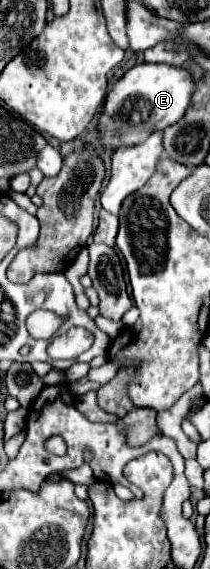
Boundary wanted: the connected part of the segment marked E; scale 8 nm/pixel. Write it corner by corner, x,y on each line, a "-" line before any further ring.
138,64
130,68
106,96
104,112
100,116
102,144
108,148
118,148
126,144
140,144
154,130
164,130
166,126
178,122
190,100
194,96
194,78
182,66
170,64

